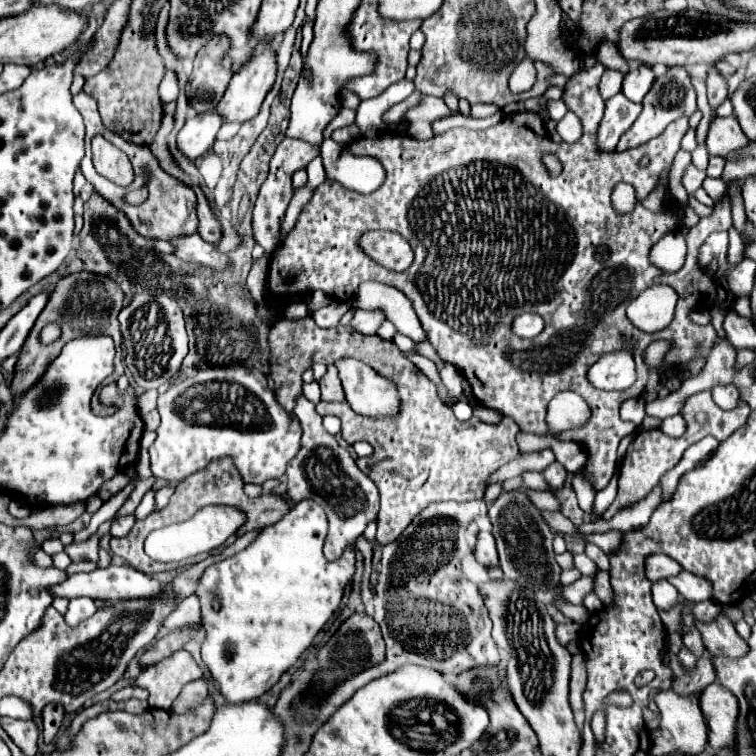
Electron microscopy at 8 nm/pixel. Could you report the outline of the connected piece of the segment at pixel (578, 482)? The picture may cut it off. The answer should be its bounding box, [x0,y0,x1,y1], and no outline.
[574,471,594,515]

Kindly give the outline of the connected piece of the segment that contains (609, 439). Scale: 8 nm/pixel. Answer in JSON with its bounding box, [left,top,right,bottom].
[268,62,732,491]

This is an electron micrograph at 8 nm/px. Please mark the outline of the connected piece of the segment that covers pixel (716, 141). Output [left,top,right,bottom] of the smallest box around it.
[708,117,748,157]

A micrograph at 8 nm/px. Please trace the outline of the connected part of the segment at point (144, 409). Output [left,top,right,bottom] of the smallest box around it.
[138,389,158,415]

